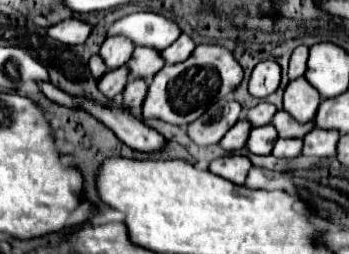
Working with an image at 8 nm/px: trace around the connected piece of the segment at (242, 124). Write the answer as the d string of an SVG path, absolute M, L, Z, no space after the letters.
M241 118L219 142L219 146L225 150L225 152L235 152L235 150L241 150L247 142L247 136L249 136L249 122L245 122L245 118Z

